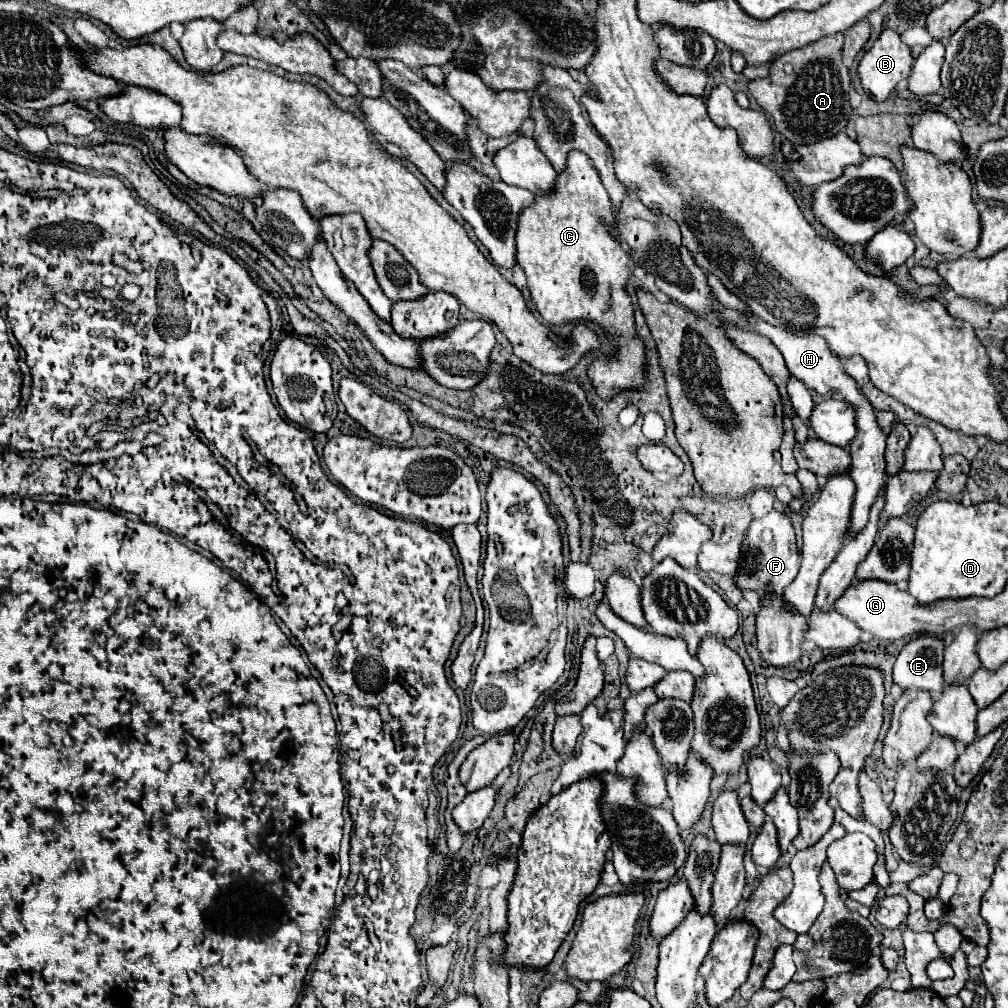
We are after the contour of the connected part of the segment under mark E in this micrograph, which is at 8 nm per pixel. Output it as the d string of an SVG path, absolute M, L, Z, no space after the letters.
M920 636L910 640L898 654L894 664L894 682L900 688L918 688L926 692L942 690L942 656L944 644L936 636Z

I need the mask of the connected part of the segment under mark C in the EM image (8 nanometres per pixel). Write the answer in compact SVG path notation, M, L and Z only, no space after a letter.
M570 152L566 170L556 176L556 186L550 192L534 196L530 208L520 210L516 262L526 274L532 304L546 322L562 324L580 318L600 322L612 302L614 310L632 310L632 300L624 292L624 284L638 264L608 232L606 224L612 222L610 196L584 152Z

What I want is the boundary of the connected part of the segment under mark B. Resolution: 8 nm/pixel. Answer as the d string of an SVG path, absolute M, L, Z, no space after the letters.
M886 28L860 60L858 76L864 92L870 92L874 100L884 102L896 84L902 78L908 78L912 64L912 52L902 42L900 34Z

